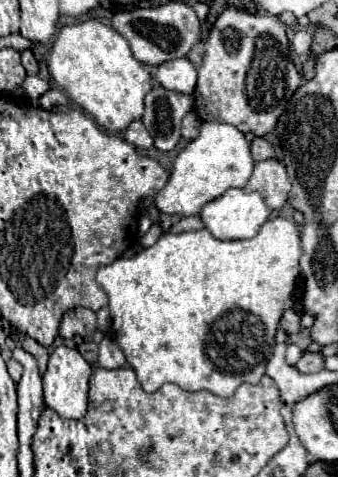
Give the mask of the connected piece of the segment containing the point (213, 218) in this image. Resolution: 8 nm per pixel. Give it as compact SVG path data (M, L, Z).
M227 189L221 197L209 201L203 211L201 211L201 219L205 223L205 227L211 231L211 235L215 235L217 239L229 241L229 239L249 239L255 237L259 227L271 217L271 209L267 207L267 203L263 201L263 195L257 191L243 191L243 189Z

